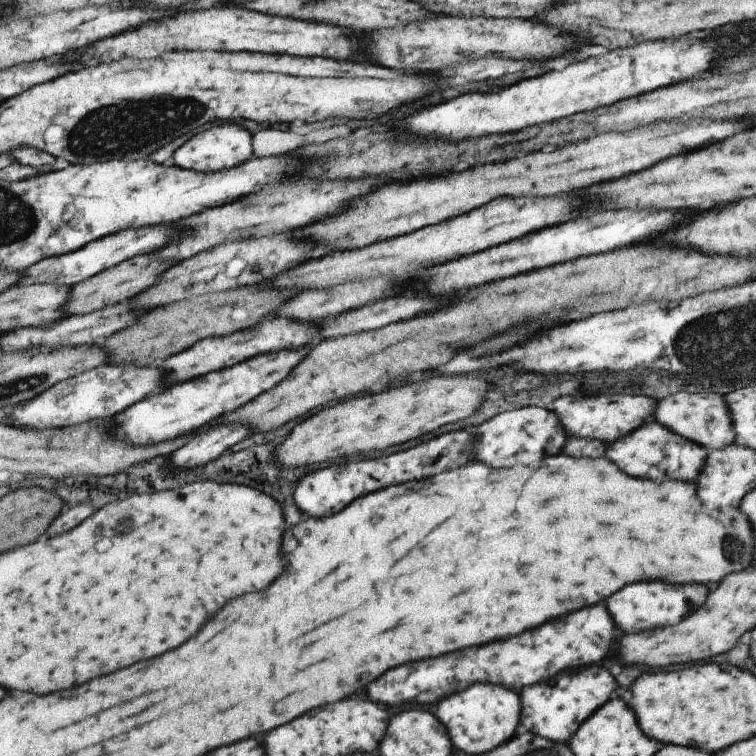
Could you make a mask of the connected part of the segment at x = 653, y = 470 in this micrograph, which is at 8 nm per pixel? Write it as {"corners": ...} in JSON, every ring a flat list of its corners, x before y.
{"corners":[[650,420,640,428,620,438,618,442,610,444,610,450,606,456,616,466,626,470,626,474,636,476,636,478,654,478,660,482,664,482,664,480,696,482,700,470,706,464,708,452,690,439,670,432,670,429,662,423]]}

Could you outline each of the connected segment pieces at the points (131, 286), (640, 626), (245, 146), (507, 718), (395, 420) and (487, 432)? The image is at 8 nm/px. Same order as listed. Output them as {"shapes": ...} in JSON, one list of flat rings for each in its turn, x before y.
{"shapes":[[[152,253,140,255,128,262,121,262,71,287,63,308,68,315,85,315,100,310,104,306,112,306,116,302,126,302,132,296,136,296,142,290,153,285,154,281,158,280,160,274,168,267,168,264,164,264,164,261]],[[638,582,622,588,614,596,608,598,608,612,618,628,624,632,644,631,646,628,664,628,678,624,686,615,696,612,699,606,706,602,710,591,700,584,686,584,686,586,674,586,666,582]],[[220,124,220,126,214,126,214,128,196,134,194,138,190,138,174,152,172,158,174,158,174,164,177,167,215,173,228,170,234,165,240,165,252,158,253,146,250,142,252,142,252,136,244,128,234,126,234,124]],[[474,684,468,690,454,693,450,698,437,704,436,716,449,730,454,748,466,754,483,755,497,746,508,742,520,724,520,698,505,686,494,684]],[[440,376,418,382,418,396,414,382,408,386,384,390,380,394,338,402,300,422,296,432,292,428,292,432,280,444,280,450,276,448,274,462,286,468,300,468,360,452,386,450,390,446,428,434,444,424,472,416,472,412,482,404,486,390,488,384,482,376]],[[539,406,522,407,494,415,474,428,478,438,476,458,494,468,530,466,550,454,560,454,566,444,566,434,559,418,550,410]]]}

